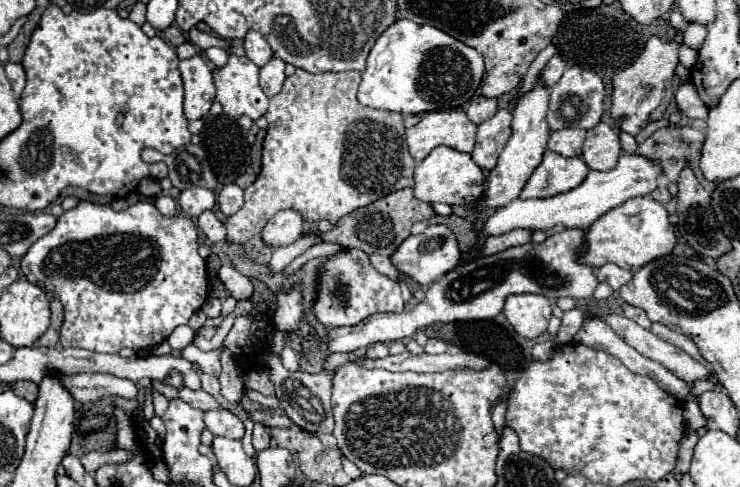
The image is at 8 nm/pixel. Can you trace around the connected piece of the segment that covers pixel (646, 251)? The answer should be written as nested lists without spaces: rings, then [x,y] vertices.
[[[649,195],[633,197],[633,199],[625,201],[623,205],[605,213],[603,217],[599,217],[587,229],[585,243],[583,243],[585,253],[579,257],[579,261],[585,265],[591,265],[591,267],[615,263],[615,265],[635,273],[649,261],[669,255],[675,247],[675,241],[677,241],[677,237],[675,237],[675,231],[669,221],[669,213],[667,213],[665,205],[657,203]]]

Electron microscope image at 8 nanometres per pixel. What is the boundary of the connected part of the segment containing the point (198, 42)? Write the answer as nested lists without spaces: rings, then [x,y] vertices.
[[[191,27],[191,29],[189,29],[189,39],[191,39],[191,43],[193,43],[195,47],[199,47],[199,49],[207,49],[207,47],[213,47],[213,45],[219,45],[219,47],[227,49],[227,45],[229,45],[225,39],[215,37],[215,35],[209,35],[209,33],[203,33],[203,31],[199,31],[197,27]]]

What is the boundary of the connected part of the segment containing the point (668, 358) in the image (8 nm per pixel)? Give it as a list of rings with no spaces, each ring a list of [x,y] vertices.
[[[609,315],[605,321],[615,329],[615,333],[625,343],[635,347],[643,357],[665,365],[671,373],[675,373],[685,383],[693,383],[697,379],[707,379],[711,375],[703,363],[699,363],[693,357],[689,357],[687,353],[683,353],[683,349],[659,339],[649,329],[643,329],[641,325],[627,319],[625,315]]]

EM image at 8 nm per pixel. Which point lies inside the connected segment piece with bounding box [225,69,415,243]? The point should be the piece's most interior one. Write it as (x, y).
(325, 155)

